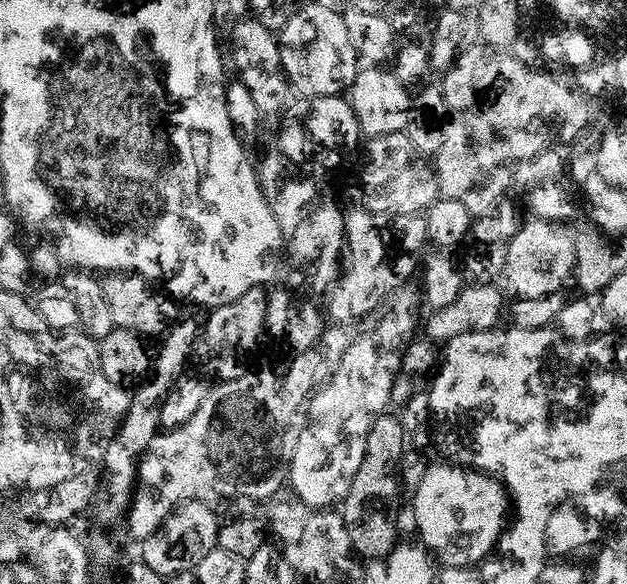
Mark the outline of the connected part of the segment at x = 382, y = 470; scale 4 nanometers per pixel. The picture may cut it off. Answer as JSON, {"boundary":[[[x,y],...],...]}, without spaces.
{"boundary":[[[382,413],[371,425],[371,433],[367,433],[367,449],[363,453],[363,465],[359,465],[359,473],[355,473],[355,481],[351,481],[351,489],[347,489],[344,499],[339,504],[343,517],[343,525],[347,525],[347,537],[351,537],[351,545],[358,556],[365,561],[380,561],[393,551],[399,542],[397,536],[397,519],[393,510],[397,507],[397,494],[403,488],[397,478],[399,453],[403,453],[403,425],[396,414]]]}

